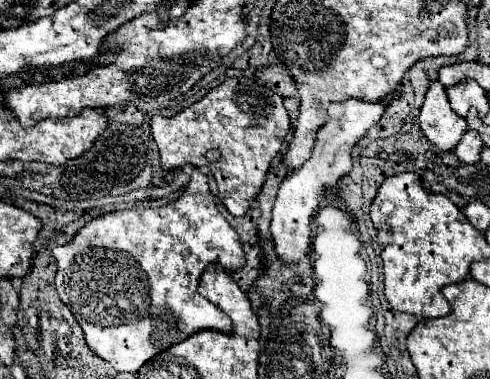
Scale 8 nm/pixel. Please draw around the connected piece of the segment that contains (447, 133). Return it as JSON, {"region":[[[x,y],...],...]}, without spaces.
{"region":[[[432,82],[426,92],[426,100],[420,108],[420,128],[424,136],[444,152],[454,150],[456,142],[468,130],[468,122],[450,108],[446,90],[440,82]]]}

